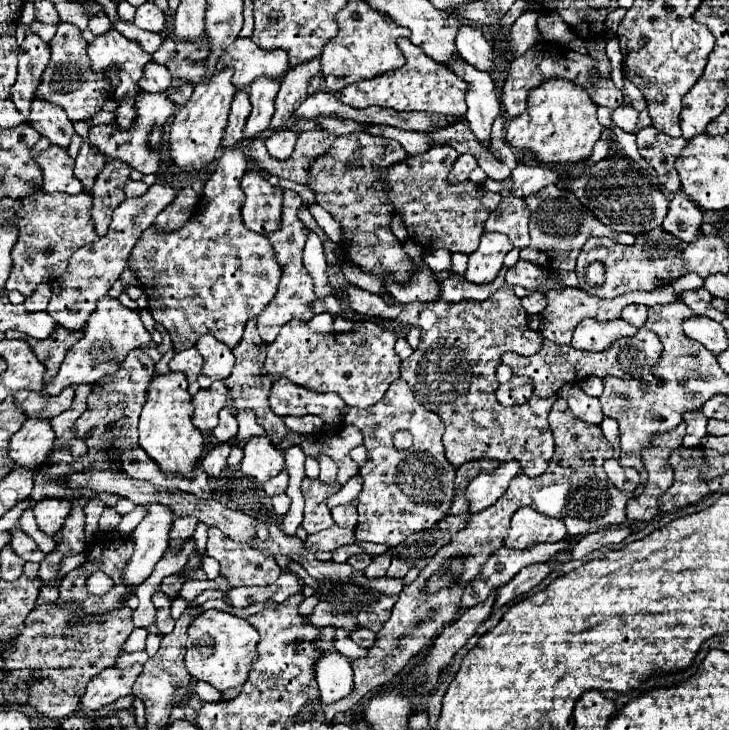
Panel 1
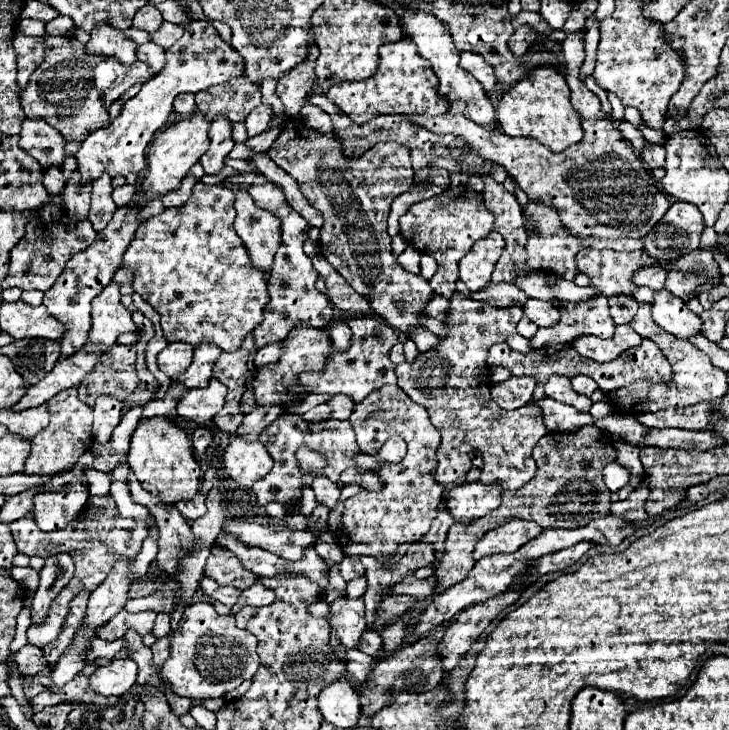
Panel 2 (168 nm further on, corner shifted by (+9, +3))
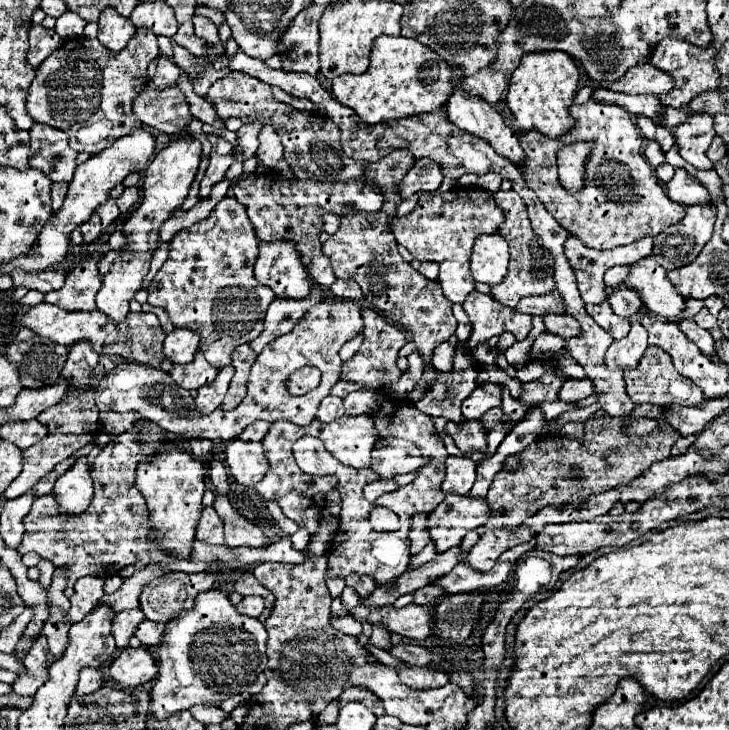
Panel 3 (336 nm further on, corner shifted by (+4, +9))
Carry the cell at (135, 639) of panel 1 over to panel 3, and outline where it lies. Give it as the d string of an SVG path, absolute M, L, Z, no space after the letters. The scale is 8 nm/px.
M83 577L75 583L75 593L69 599L71 609L69 609L69 621L77 623L81 621L89 607L93 607L101 597L103 597L103 579L101 577Z

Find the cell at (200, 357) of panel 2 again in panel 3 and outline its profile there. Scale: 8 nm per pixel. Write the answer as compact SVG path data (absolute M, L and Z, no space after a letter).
M197 351L195 359L187 365L175 365L171 369L171 377L177 385L181 385L183 389L199 389L203 385L209 385L215 377L217 377L219 369L209 365L207 359L203 357L201 351Z

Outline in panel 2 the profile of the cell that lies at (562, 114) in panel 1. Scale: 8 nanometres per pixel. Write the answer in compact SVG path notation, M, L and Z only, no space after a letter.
M536 67L526 75L526 79L520 79L510 91L506 91L498 103L498 123L500 129L510 137L532 137L538 139L542 145L546 145L552 151L564 151L566 147L578 143L582 139L582 127L580 127L580 115L570 105L570 89L560 71L556 67Z

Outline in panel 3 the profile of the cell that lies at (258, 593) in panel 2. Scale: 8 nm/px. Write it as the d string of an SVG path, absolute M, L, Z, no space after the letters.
M243 597L241 603L237 603L237 611L241 615L249 615L249 617L259 617L263 611L263 597Z

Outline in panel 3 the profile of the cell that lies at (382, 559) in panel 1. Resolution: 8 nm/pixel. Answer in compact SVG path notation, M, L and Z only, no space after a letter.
M345 587L345 589L343 589L341 601L343 601L343 605L345 605L347 609L353 609L353 607L361 605L361 597L357 595L357 591L355 591L353 587Z

